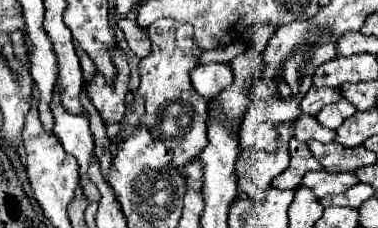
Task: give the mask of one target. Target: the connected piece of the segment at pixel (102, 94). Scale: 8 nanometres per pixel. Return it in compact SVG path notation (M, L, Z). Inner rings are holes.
M123 50L115 52L115 64L119 68L119 78L111 86L103 78L93 78L89 82L87 94L95 108L99 110L105 124L121 122L125 116L125 92L127 92L127 80L129 80L129 66Z

